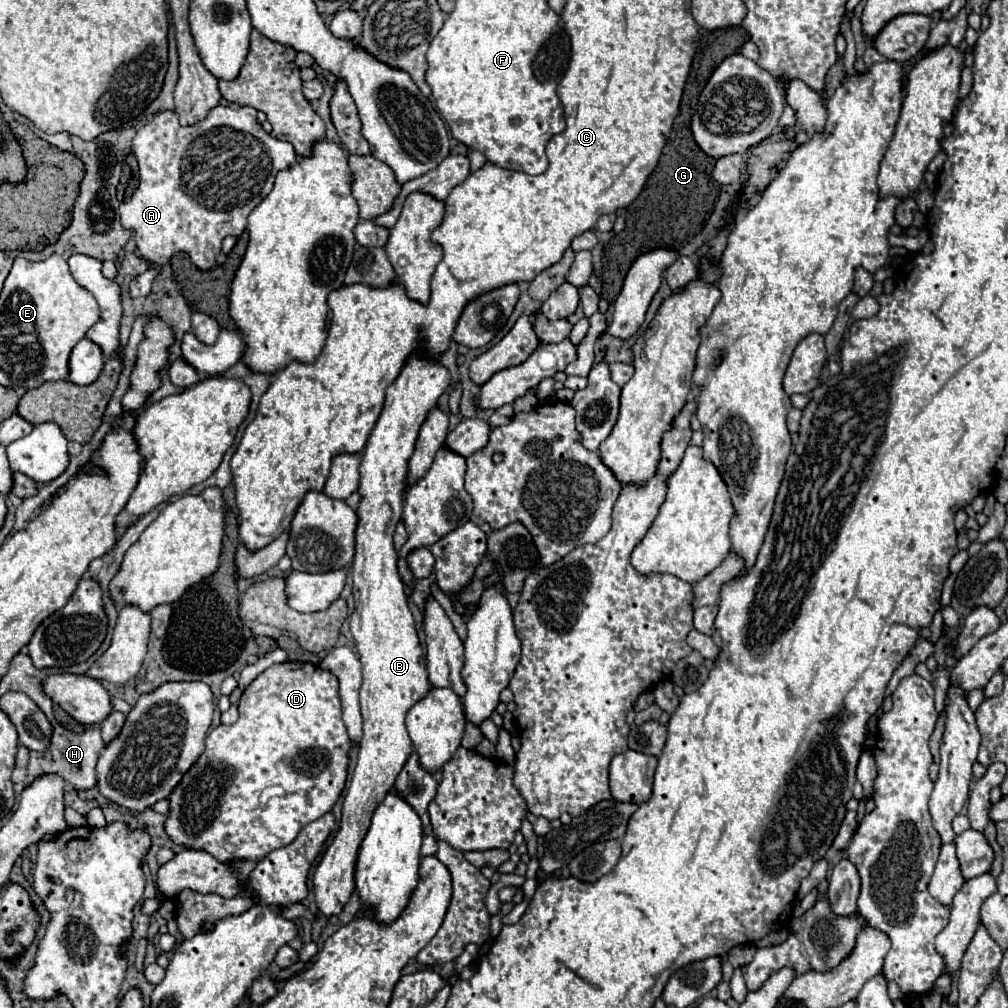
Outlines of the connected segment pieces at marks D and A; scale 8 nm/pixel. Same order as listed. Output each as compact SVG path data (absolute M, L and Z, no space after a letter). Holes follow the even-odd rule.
M275 664L245 688L239 700L239 720L231 726L219 724L207 734L205 752L169 794L165 834L175 844L205 850L223 864L233 860L257 862L265 854L291 844L309 822L331 812L345 786L349 750L351 740L341 720L337 678L313 664ZM269 786L281 786L285 796L261 802L261 792Z
M215 106L215 108L205 116L205 120L201 120L201 122L197 122L197 124L193 124L193 126L181 126L177 114L171 112L171 110L167 110L167 112L157 114L157 116L155 116L149 124L145 124L141 130L137 130L137 134L133 136L133 146L131 146L131 150L133 150L137 162L139 162L139 186L137 186L137 190L133 192L133 196L131 196L129 200L121 202L121 206L119 206L119 216L121 216L123 228L135 232L137 250L139 250L139 254L141 254L145 260L163 266L163 264L167 264L167 262L171 260L173 254L185 252L185 254L189 254L191 262L193 262L199 270L211 270L213 264L215 264L215 258L217 258L219 252L221 252L221 242L223 242L223 238L229 236L229 234L239 236L239 234L245 230L245 226L247 226L247 216L249 216L251 210L271 192L277 172L279 172L279 170L285 170L285 168L291 168L291 166L297 162L297 154L295 154L293 146L291 146L289 142L285 142L285 140L277 140L277 138L273 138L271 134L267 134L267 132L261 128L261 124L257 122L255 116L257 116L257 110L251 108L251 106Z

